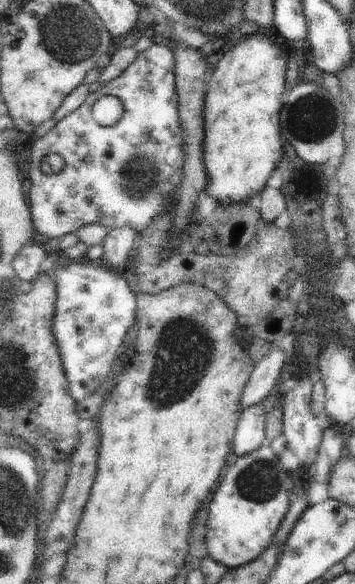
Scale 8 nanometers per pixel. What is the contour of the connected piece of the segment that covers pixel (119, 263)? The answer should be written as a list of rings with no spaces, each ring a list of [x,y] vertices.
[[[132,227],[113,229],[105,245],[104,262],[112,269],[125,271],[125,262],[131,259],[131,252],[141,234]]]

